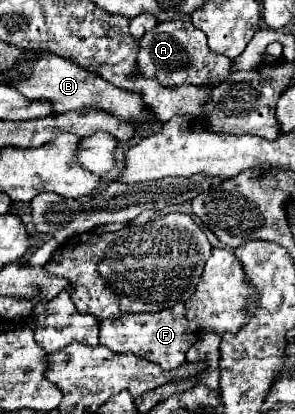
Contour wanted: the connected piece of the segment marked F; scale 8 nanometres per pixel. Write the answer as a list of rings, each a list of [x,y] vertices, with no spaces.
[[[177,303],[161,313],[129,313],[119,319],[99,323],[99,343],[115,353],[133,353],[147,361],[161,365],[163,369],[181,367],[187,361],[187,351],[195,343],[195,335],[189,331],[185,317],[185,303]]]

